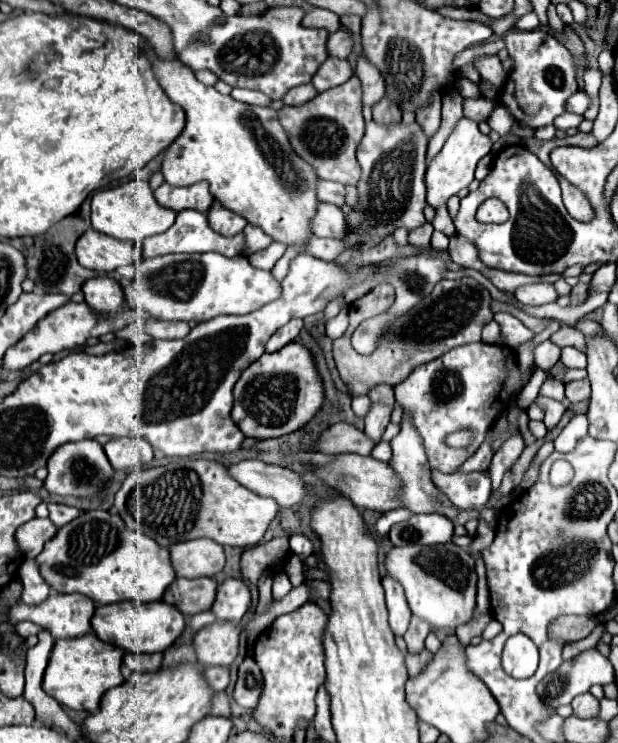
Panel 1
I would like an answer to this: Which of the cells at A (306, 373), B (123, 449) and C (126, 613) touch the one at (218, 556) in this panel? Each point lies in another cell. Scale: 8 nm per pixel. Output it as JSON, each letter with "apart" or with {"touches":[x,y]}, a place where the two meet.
{"A":"apart","B":"apart","C":"apart"}

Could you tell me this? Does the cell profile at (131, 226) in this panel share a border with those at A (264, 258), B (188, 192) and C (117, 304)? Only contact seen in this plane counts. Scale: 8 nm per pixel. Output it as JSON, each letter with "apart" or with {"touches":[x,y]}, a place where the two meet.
{"A":"apart","B":{"touches":[161,204]},"C":"apart"}

